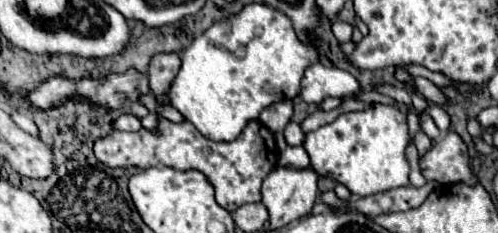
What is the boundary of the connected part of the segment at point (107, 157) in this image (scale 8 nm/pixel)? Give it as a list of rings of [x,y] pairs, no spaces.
[[[161,120],[159,132],[149,132],[141,128],[139,132],[119,132],[101,138],[95,142],[95,156],[109,168],[153,168],[153,166],[169,166],[175,170],[197,170],[203,172],[209,184],[215,188],[215,200],[221,208],[233,212],[237,206],[247,202],[261,200],[261,182],[277,164],[277,144],[273,132],[269,136],[269,128],[261,122],[249,122],[241,136],[233,142],[213,142],[201,136],[193,124],[173,124],[169,120]]]

